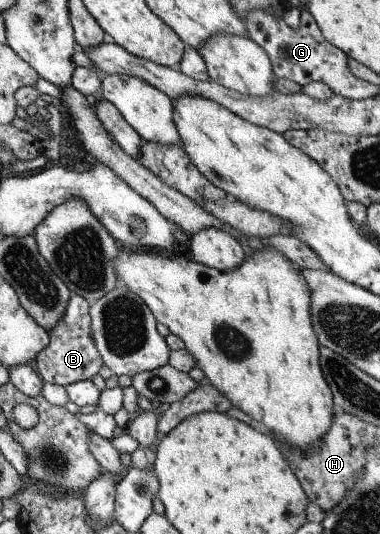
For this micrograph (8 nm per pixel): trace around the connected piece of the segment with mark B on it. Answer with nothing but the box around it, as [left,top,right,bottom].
[34,294,104,387]

